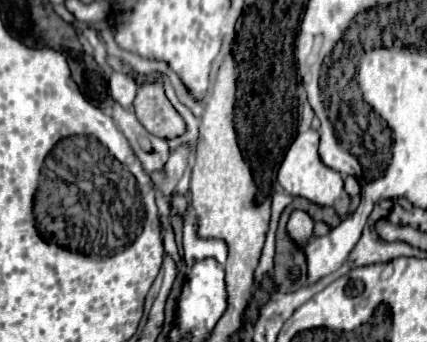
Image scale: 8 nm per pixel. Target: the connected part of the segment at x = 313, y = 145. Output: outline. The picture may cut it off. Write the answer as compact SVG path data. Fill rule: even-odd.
M305 102L303 105L303 111L298 123L296 141L290 145L286 157L284 157L284 161L280 165L278 183L290 195L306 197L306 199L310 199L312 203L318 203L318 205L334 205L334 201L344 191L344 179L342 179L342 175L338 171L326 167L320 161L320 155L318 155L318 130L312 128L315 113L313 110L305 110L310 107L308 102Z

